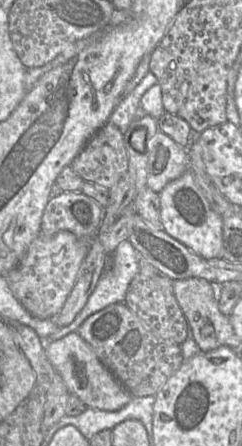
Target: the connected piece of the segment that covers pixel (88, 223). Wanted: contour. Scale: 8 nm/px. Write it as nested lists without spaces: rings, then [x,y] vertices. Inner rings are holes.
[[[63,191],[48,201],[42,215],[40,235],[43,238],[51,238],[60,231],[69,231],[81,240],[91,241],[98,232],[103,214],[104,208],[93,198],[82,192]]]

